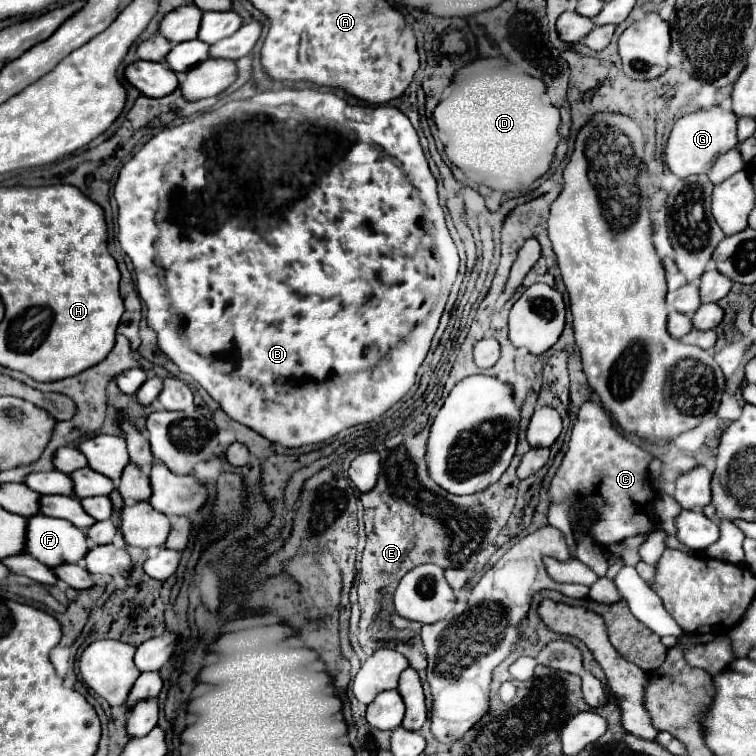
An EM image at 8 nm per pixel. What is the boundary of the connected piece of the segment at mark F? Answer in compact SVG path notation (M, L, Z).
M43 514L27 518L25 552L45 566L53 568L65 562L81 562L87 550L89 542L85 540L85 532L75 528L71 522Z

